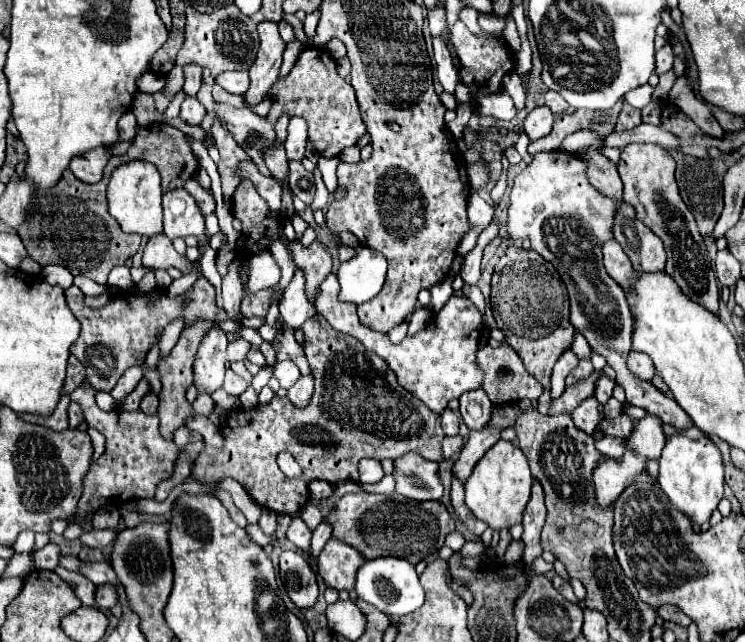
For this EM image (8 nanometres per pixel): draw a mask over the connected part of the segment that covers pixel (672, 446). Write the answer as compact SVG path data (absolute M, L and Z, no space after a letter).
M689 428L687 432L679 430L675 436L669 436L659 458L659 486L671 504L693 524L701 526L703 522L709 522L713 510L723 498L725 486L723 462L717 446L699 428Z

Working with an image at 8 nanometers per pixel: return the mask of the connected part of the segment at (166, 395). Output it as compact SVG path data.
M197 320L197 322L189 324L181 332L181 338L175 344L175 348L167 356L159 358L159 362L157 362L157 370L159 370L161 384L163 384L161 386L161 392L159 392L159 420L161 420L161 428L159 430L161 430L163 438L169 438L171 440L173 438L173 430L179 428L179 426L183 426L185 418L193 414L193 408L185 400L185 392L193 384L193 358L197 354L197 348L199 348L203 336L211 328L221 328L221 326L217 322L213 322L213 320Z

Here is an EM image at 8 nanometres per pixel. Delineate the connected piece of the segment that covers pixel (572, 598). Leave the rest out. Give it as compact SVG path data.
M555 576L553 578L553 586L569 600L569 602L573 602L573 604L579 604L579 600L577 600L577 596L573 594L573 588L571 588L571 584L569 582L565 582L565 580L561 580L559 576Z

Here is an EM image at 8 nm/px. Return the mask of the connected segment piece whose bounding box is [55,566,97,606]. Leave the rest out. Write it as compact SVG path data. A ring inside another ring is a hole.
M61 566L55 568L55 574L61 576L73 588L75 596L81 600L81 606L95 606L95 590L97 590L97 586L91 580L87 580L85 576L79 576L79 574L71 572L71 570L65 570Z

